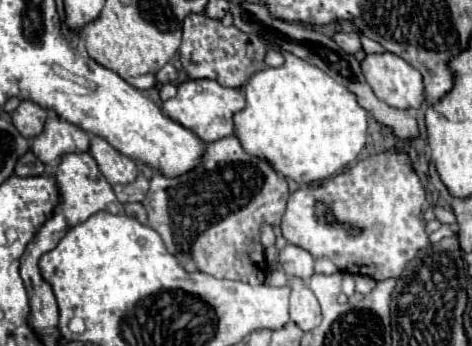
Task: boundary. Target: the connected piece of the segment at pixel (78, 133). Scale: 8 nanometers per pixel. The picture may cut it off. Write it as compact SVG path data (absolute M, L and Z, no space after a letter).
M56 116L48 118L44 124L44 132L32 140L32 152L48 168L56 168L62 162L64 154L88 152L88 148L90 134Z

